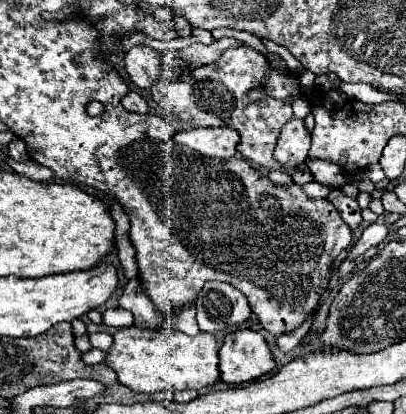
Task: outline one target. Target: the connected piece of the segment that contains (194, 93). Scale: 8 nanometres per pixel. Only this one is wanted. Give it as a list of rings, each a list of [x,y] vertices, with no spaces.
[[[235,45],[229,47],[219,61],[197,69],[191,69],[191,63],[187,63],[187,59],[181,59],[177,53],[169,51],[161,67],[163,71],[159,83],[153,83],[149,89],[153,101],[161,109],[179,115],[179,119],[187,121],[191,127],[231,127],[241,135],[237,151],[243,155],[243,159],[253,161],[269,171],[283,171],[291,175],[299,185],[313,181],[313,175],[309,171],[287,169],[273,159],[279,127],[283,127],[293,117],[293,111],[291,103],[283,103],[281,99],[249,99],[251,87],[255,87],[255,83],[263,83],[267,77],[267,59],[259,51],[247,45]]]

